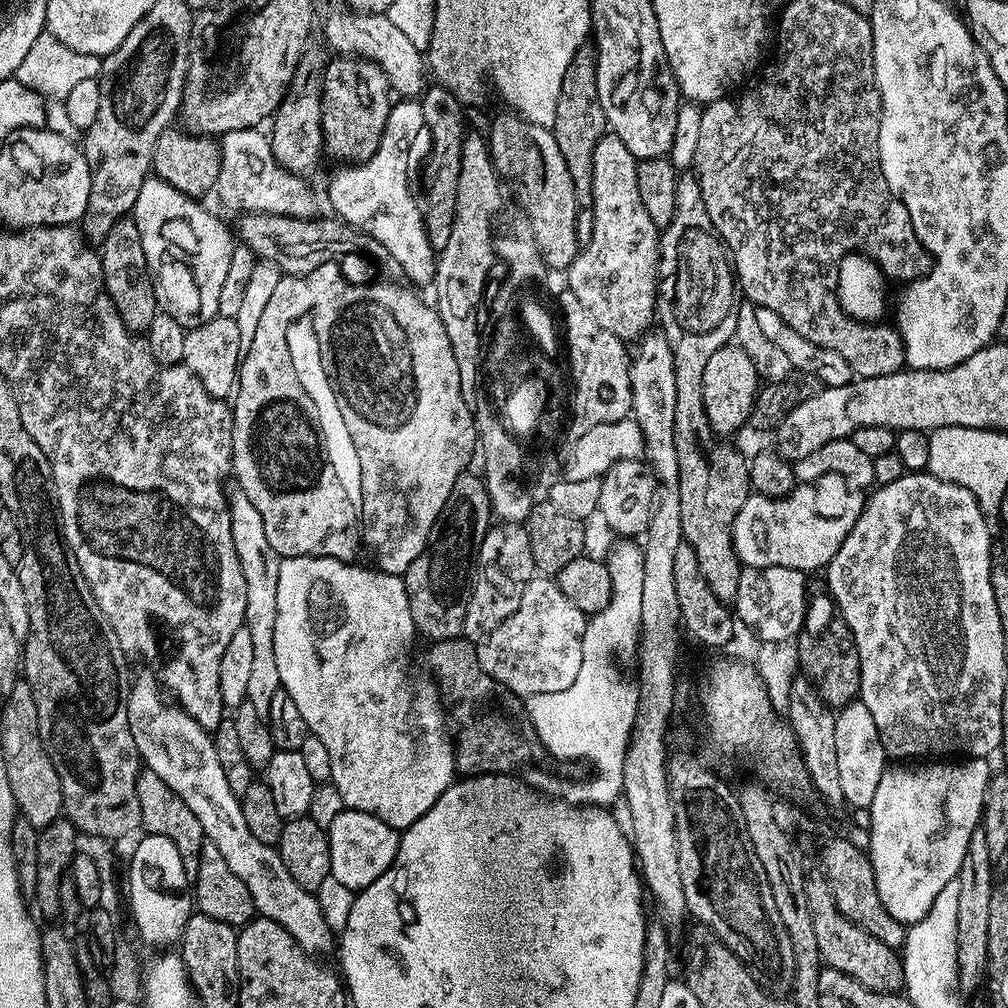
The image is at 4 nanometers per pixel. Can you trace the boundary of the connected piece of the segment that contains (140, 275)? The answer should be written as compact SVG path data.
M131 218L116 220L114 226L110 226L110 234L106 234L99 253L104 271L104 285L122 322L133 334L146 333L158 309L156 295L152 289L152 275L148 272L146 254L142 254L142 238L138 234L135 220Z

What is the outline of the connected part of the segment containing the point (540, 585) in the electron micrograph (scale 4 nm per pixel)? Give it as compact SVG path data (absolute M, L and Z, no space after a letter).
M533 578L520 596L518 610L479 641L478 662L490 678L520 698L566 690L578 678L584 661L586 615L566 598L552 578Z

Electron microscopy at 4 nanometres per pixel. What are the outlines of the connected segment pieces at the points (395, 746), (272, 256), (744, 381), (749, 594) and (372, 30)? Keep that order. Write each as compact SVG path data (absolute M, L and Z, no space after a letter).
M289 556L281 559L278 570L278 618L274 618L274 663L278 666L280 687L298 706L302 718L306 718L309 733L326 746L330 753L331 783L342 794L345 808L353 808L366 814L374 814L386 826L397 830L409 828L457 779L456 750L453 737L444 729L446 708L435 685L430 684L424 692L416 692L416 680L412 677L412 639L417 639L416 624L410 614L410 602L406 586L399 575L381 572L371 566L357 563L346 564L329 556Z
M245 213L239 217L236 232L239 239L257 256L257 259L275 265L283 275L305 276L318 266L333 263L340 256L354 254L360 250L372 256L382 268L385 279L398 282L403 279L402 266L386 251L386 246L374 239L372 235L357 231L343 220L329 216L322 220L320 216L311 220L296 219L284 215L258 215Z
M729 342L714 350L710 362L706 362L706 374L702 374L702 382L706 418L717 437L732 436L740 427L744 428L749 423L762 380L756 374L754 362L738 343Z
M777 564L763 567L760 570L748 566L741 569L738 592L732 603L735 615L764 641L793 641L804 626L805 607L808 605L807 575Z
M341 6L337 12L332 12L324 20L324 36L328 39L327 47L333 48L333 53L347 54L349 56L363 56L366 60L372 60L384 71L388 79L388 87L397 97L416 98L423 93L426 87L426 60L422 52L415 48L414 44L402 34L401 31L390 22L390 18L383 12L354 12Z

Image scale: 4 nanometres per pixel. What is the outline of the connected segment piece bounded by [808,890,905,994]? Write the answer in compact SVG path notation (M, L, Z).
M813 891L809 895L808 905L812 915L814 938L818 938L820 958L827 967L838 970L843 976L854 978L862 987L869 988L872 992L896 994L905 987L904 961L901 953L895 948L886 946L886 942L874 938L874 934L870 934L853 920L846 919L836 909L831 892Z

